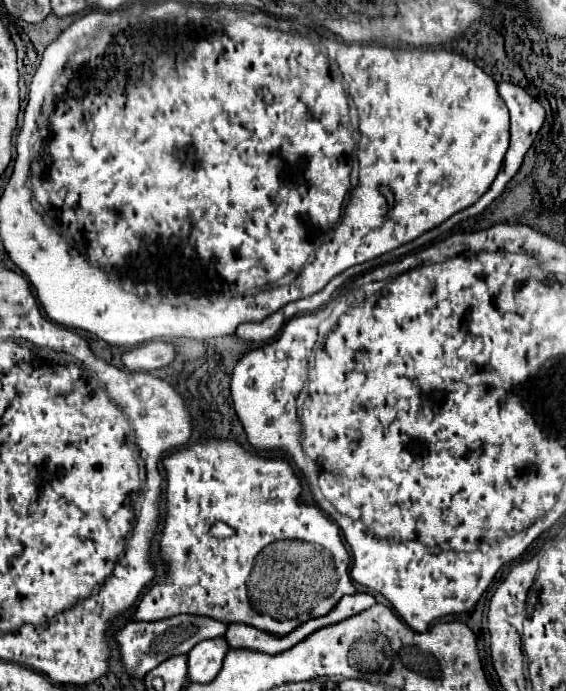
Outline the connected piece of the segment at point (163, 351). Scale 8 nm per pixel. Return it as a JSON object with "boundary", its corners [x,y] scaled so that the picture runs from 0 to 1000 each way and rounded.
{"boundary":[[[299,495],[249,498],[214,515],[217,530],[231,538],[267,538],[295,530],[309,518],[309,501]]]}

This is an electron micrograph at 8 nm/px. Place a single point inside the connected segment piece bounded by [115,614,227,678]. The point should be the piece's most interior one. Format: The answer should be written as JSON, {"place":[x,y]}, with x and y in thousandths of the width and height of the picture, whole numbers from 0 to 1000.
{"place":[253,935]}

